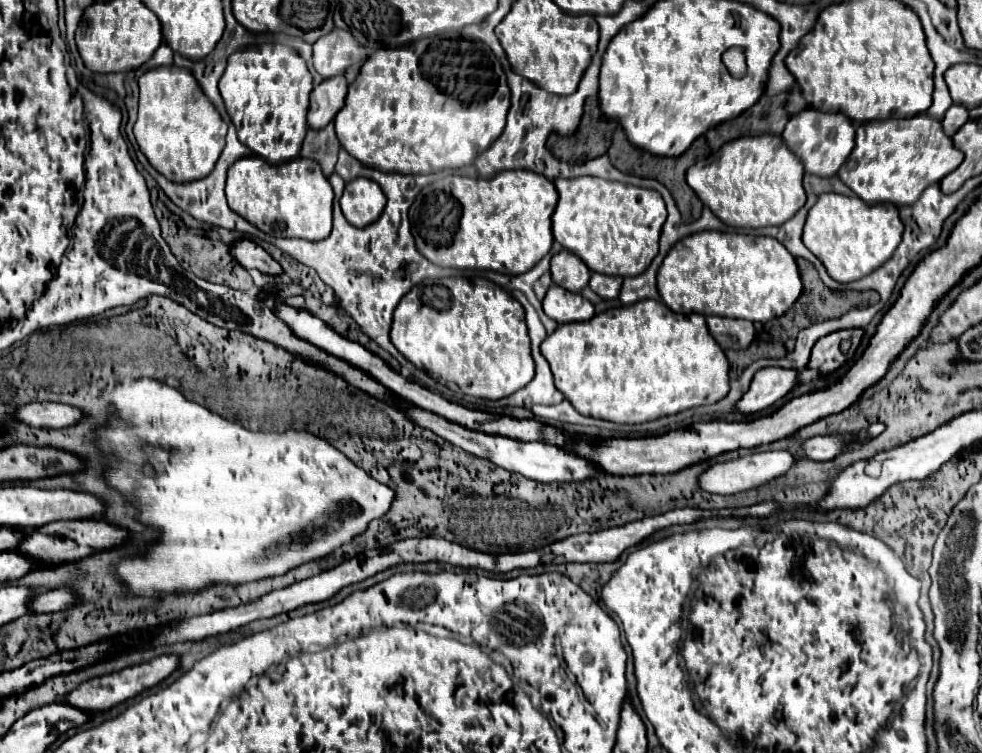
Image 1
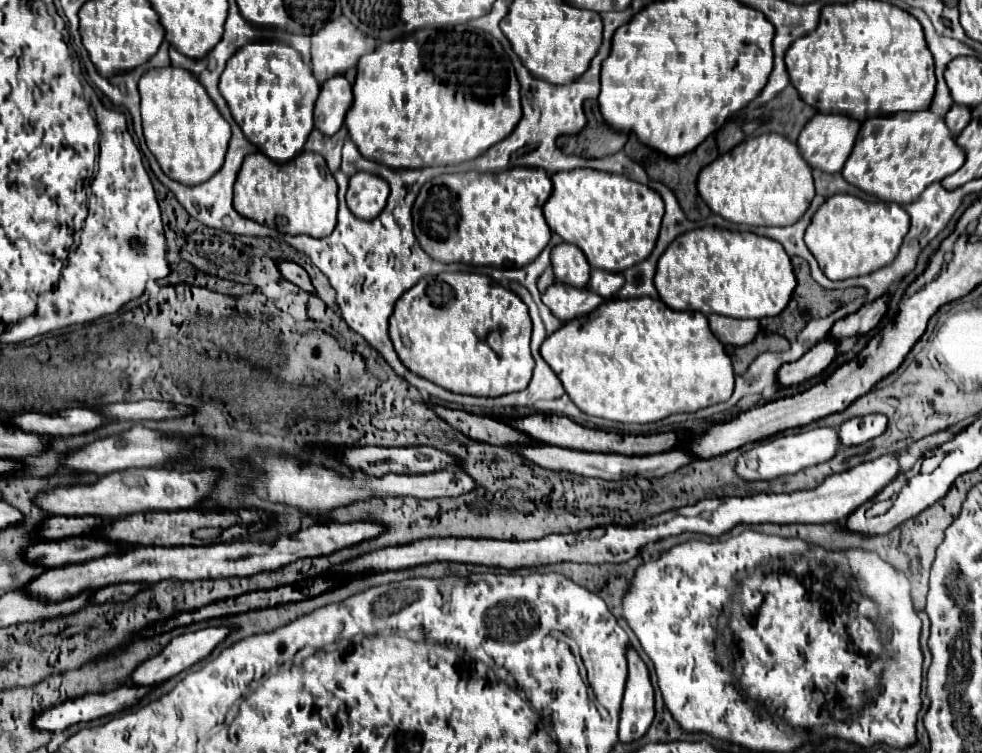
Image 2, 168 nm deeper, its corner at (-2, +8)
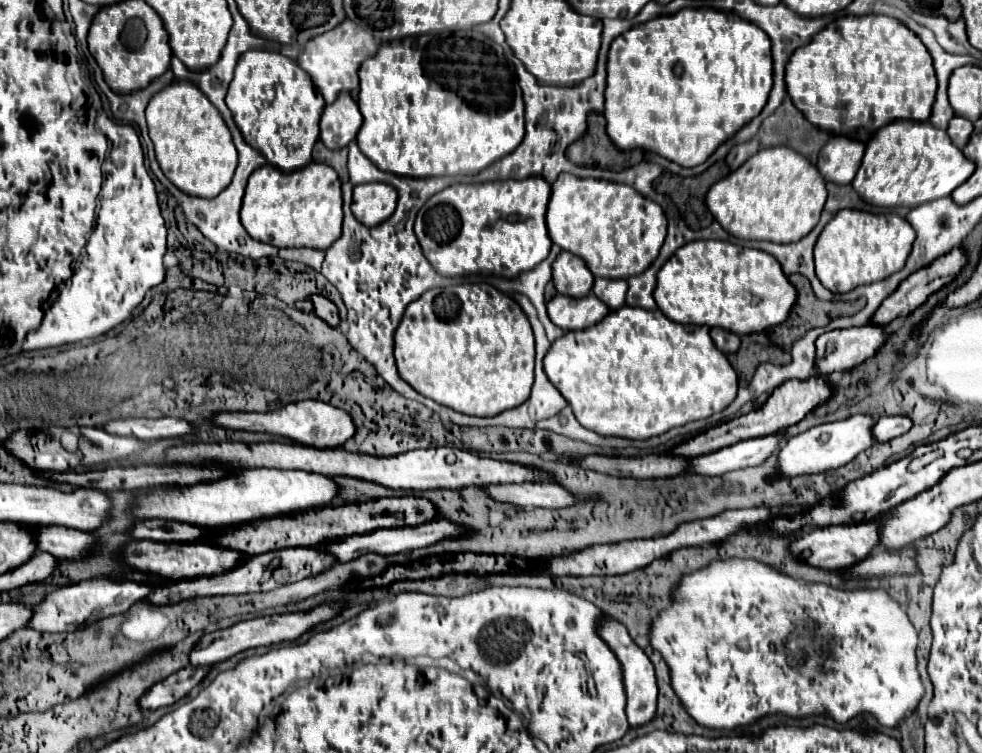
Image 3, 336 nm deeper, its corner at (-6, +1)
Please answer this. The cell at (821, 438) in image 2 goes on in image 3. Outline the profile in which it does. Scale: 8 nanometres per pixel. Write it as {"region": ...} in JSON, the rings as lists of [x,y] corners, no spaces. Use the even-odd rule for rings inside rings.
{"region":[[[855,414],[845,420],[821,424],[799,436],[793,436],[779,452],[779,476],[793,478],[801,474],[817,474],[851,462],[859,452],[871,448],[877,442],[871,426],[875,426],[875,418],[871,414]]]}

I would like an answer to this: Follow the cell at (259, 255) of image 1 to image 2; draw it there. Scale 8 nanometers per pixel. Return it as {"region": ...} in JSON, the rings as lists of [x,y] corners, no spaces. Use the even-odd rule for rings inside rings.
{"region":[[[279,261],[279,273],[283,273],[283,279],[287,279],[287,281],[299,285],[301,289],[313,293],[313,285],[311,285],[311,279],[309,279],[307,271],[303,267],[299,267],[297,263],[293,263],[293,261]]]}

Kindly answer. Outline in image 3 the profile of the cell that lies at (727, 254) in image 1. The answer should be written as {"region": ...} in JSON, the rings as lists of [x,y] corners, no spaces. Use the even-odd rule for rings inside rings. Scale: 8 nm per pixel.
{"region":[[[695,240],[679,248],[659,270],[653,298],[673,322],[719,326],[737,336],[781,324],[797,298],[779,262],[767,252],[739,248],[721,240]]]}

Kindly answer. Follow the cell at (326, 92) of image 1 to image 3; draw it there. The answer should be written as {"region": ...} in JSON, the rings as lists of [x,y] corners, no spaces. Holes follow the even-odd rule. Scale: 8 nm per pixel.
{"region":[[[339,94],[339,98],[325,106],[321,116],[321,142],[331,148],[345,148],[361,128],[361,112],[357,102],[347,94]]]}

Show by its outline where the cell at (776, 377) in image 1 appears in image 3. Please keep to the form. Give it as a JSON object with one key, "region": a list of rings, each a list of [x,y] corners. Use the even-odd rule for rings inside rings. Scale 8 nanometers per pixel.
{"region":[[[867,324],[845,330],[831,330],[817,338],[817,374],[829,376],[839,370],[851,370],[887,342],[883,326]]]}

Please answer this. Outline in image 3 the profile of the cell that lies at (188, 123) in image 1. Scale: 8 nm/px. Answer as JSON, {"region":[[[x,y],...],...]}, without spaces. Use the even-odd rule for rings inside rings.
{"region":[[[173,82],[167,88],[163,88],[159,94],[155,94],[147,106],[147,124],[149,124],[149,136],[155,144],[157,162],[163,174],[181,192],[187,192],[199,198],[215,198],[231,184],[233,172],[237,168],[237,150],[235,150],[233,138],[223,118],[219,116],[219,110],[207,100],[207,96],[203,96],[203,92],[195,84]]]}

